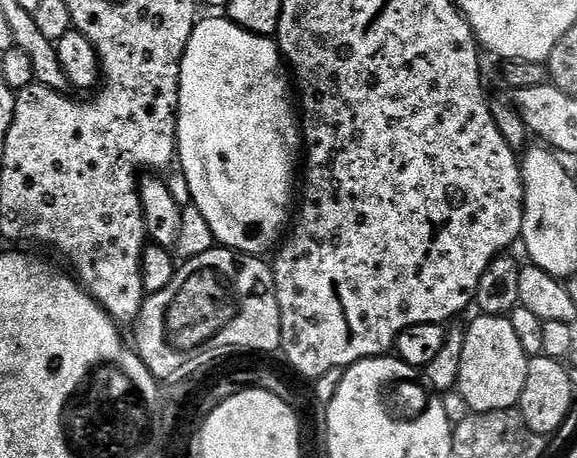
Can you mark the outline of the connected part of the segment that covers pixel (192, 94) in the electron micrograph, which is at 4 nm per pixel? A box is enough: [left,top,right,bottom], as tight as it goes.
[177,16,303,256]

